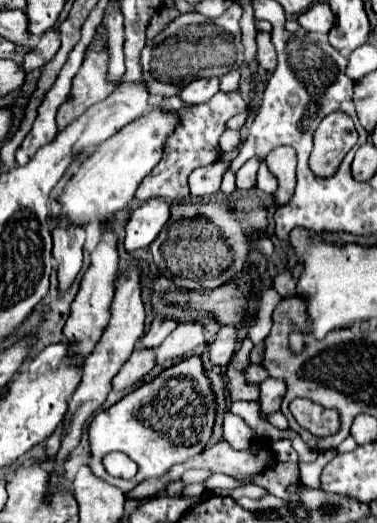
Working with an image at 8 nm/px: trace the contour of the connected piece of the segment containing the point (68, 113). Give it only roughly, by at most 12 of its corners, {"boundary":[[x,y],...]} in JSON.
{"boundary":[[107,50],[87,52],[73,78],[73,100],[61,104],[63,128],[89,106],[105,100]]}

